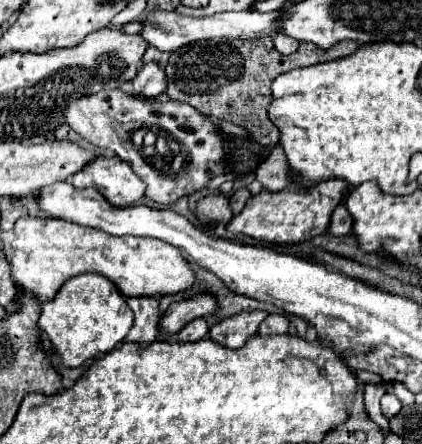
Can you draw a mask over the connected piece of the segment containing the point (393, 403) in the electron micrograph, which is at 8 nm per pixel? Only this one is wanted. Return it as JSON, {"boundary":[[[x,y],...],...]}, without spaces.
{"boundary":[[[386,393],[384,397],[382,397],[382,413],[384,413],[384,417],[394,417],[394,415],[398,415],[400,413],[400,409],[402,409],[402,403],[398,401],[398,397],[396,395],[390,395],[390,393]]]}

